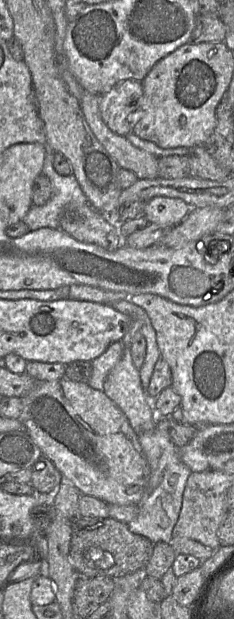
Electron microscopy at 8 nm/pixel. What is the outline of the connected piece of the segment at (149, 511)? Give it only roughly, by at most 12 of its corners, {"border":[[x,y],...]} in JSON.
{"border":[[167,430],[138,436],[150,476],[127,525],[170,543],[192,471]]}

